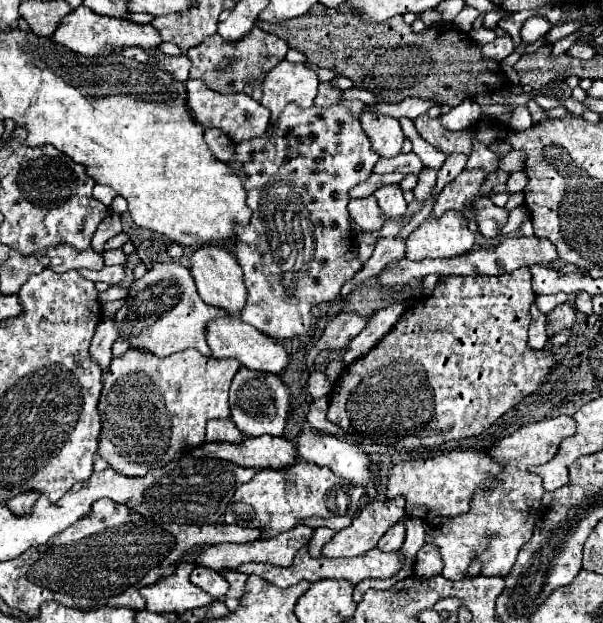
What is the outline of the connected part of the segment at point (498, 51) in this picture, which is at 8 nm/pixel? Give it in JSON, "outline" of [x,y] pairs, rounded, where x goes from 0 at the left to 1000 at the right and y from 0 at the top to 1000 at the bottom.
{"outline":[[[829,56],[816,69],[799,72],[799,91],[816,95],[816,98],[826,98],[826,101],[833,95],[839,95],[849,82],[852,82],[852,69],[849,69],[846,56]]]}

